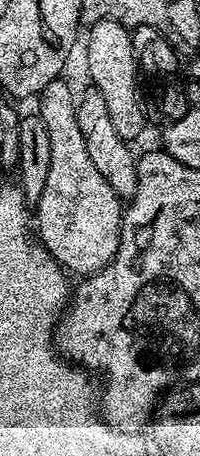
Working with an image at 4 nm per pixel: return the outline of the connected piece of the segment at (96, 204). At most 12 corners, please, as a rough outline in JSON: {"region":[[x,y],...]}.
{"region":[[65,79],[37,97],[52,150],[37,237],[64,270],[115,258],[123,203]]}

